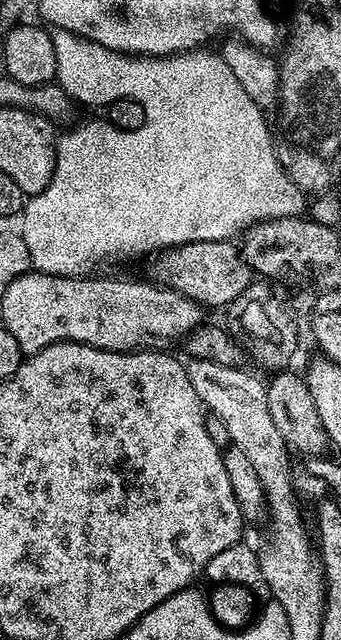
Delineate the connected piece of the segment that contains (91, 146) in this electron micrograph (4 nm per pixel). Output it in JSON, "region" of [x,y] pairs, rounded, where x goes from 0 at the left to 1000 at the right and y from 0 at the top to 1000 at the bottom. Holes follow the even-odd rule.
{"region":[[[161,48],[152,55],[161,72],[164,123],[179,139],[196,145],[208,158],[223,158],[270,169],[311,169],[346,156],[387,156],[405,159],[419,172],[416,197],[405,203],[361,206],[314,186],[258,188],[199,208],[179,211],[164,220],[164,258],[158,272],[135,291],[109,306],[79,308],[70,330],[56,339],[53,364],[76,378],[88,397],[91,417],[109,425],[132,425],[147,431],[232,431],[258,434],[273,430],[279,419],[302,413],[328,413],[337,406],[387,406],[396,400],[434,400],[481,394],[493,388],[519,388],[557,378],[628,378],[630,375],[689,377],[707,366],[724,364],[745,350],[771,350],[780,344],[809,344],[815,339],[856,339],[889,336],[900,308],[868,294],[833,270],[830,256],[818,253],[818,239],[798,225],[798,216],[774,184],[771,170],[721,147],[710,131],[689,120],[686,113],[666,103],[654,86],[622,83],[610,75],[563,77],[554,81],[519,83],[507,89],[411,89],[372,83],[340,81],[317,73],[287,72],[284,67],[240,61],[211,50]],[[716,269],[721,280],[710,288],[680,288],[680,280]],[[739,294],[762,294],[762,334],[751,334],[751,309],[739,309]]]}

